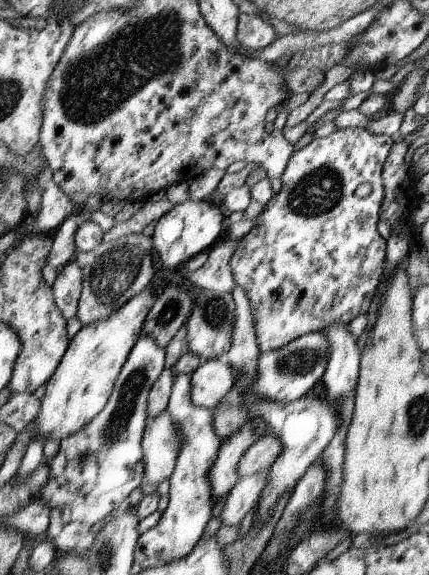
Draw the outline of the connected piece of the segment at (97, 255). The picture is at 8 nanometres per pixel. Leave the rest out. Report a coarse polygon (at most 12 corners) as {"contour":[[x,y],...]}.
{"contour":[[120,236],[74,261],[76,317],[106,319],[151,278],[153,240]]}

